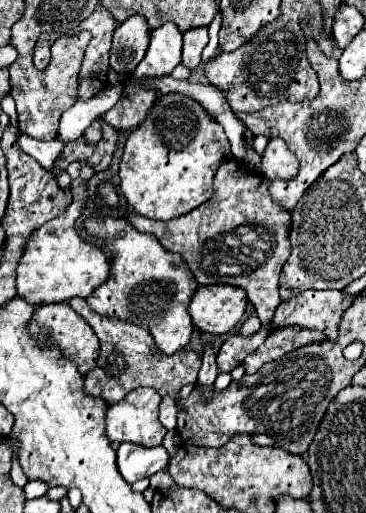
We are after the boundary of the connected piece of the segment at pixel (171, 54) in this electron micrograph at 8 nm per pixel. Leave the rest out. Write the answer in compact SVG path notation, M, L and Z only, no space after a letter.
M163 24L151 32L151 44L145 58L131 72L133 78L169 76L181 62L181 32L175 24Z

